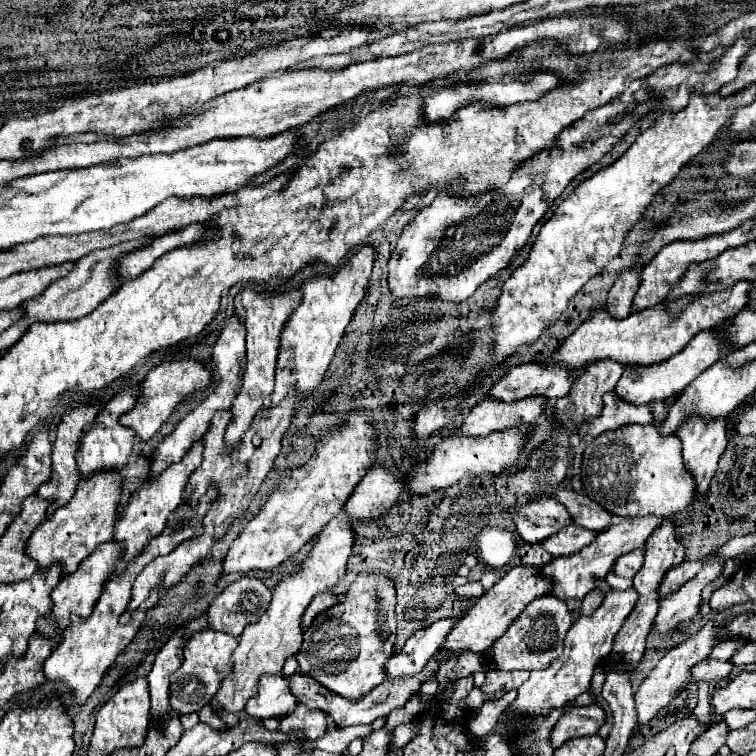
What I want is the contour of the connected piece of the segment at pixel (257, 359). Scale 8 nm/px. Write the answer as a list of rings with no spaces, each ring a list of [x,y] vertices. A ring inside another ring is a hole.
[[[245,287],[235,297],[235,313],[239,319],[245,321],[247,327],[247,369],[243,373],[243,385],[239,395],[233,401],[233,421],[225,431],[225,443],[235,445],[241,441],[243,433],[249,429],[255,413],[263,407],[263,403],[273,393],[273,379],[275,379],[275,363],[279,353],[279,337],[283,331],[283,325],[291,317],[291,313],[299,307],[301,301],[301,289],[293,287],[287,293],[279,295],[267,295],[263,291],[257,291],[253,287]]]

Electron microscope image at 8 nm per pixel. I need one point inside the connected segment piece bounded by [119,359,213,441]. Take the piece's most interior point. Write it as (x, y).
(167, 384)

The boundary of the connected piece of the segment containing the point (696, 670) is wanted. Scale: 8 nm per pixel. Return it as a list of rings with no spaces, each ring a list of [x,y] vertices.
[[[703,661],[699,665],[693,667],[693,681],[699,681],[699,679],[705,679],[705,681],[719,681],[719,679],[727,679],[733,671],[733,663],[731,661]]]

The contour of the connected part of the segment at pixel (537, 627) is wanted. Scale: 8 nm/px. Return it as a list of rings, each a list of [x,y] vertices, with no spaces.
[[[543,595],[531,601],[525,607],[525,611],[513,621],[507,633],[493,643],[491,651],[495,655],[497,667],[503,671],[547,669],[547,665],[551,665],[563,653],[563,637],[567,635],[569,627],[571,627],[571,613],[565,601],[553,595]]]

